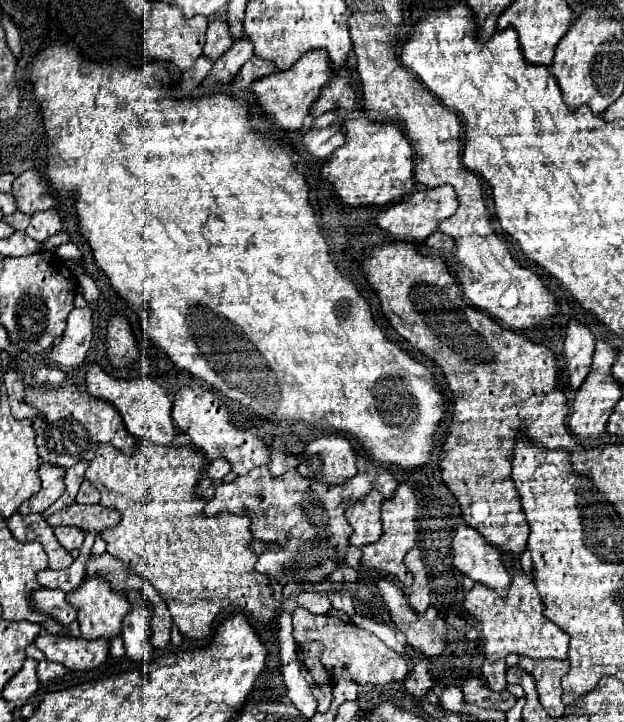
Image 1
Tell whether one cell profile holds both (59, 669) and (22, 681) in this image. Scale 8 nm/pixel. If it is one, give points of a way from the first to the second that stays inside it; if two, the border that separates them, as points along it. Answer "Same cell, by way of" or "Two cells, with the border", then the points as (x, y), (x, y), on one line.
Two cells, with the border (38, 662), (36, 673), (39, 677), (40, 683), (42, 684)

